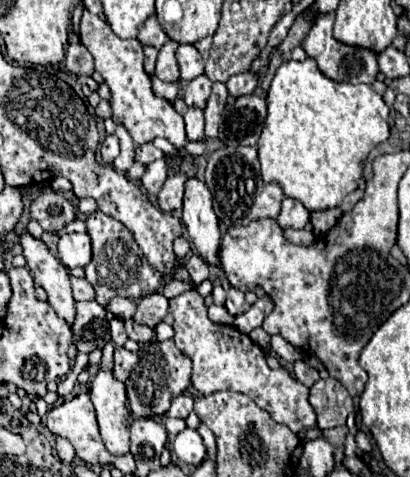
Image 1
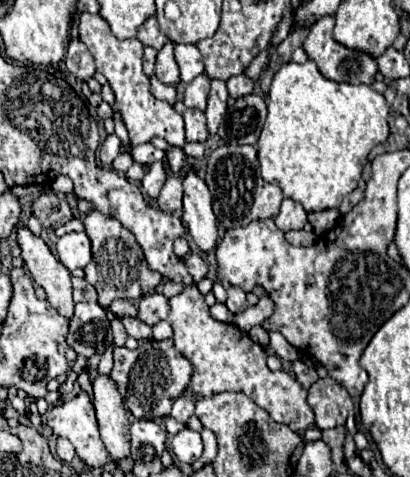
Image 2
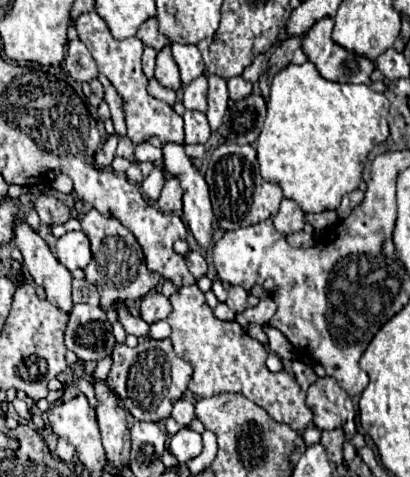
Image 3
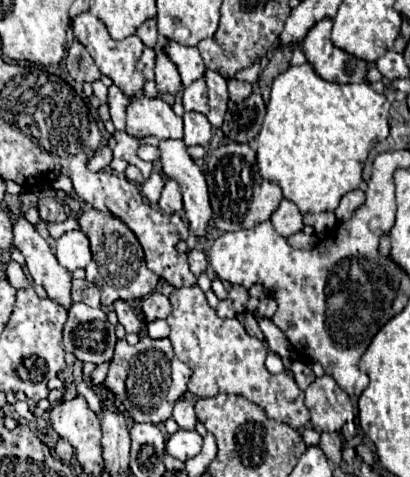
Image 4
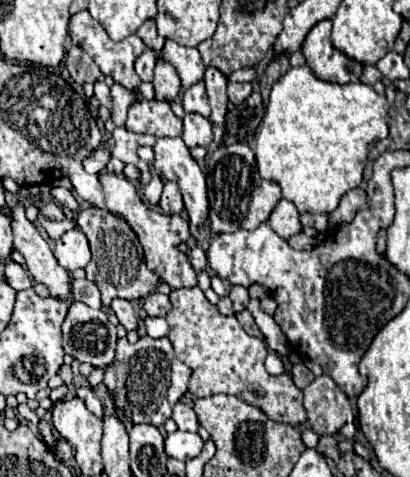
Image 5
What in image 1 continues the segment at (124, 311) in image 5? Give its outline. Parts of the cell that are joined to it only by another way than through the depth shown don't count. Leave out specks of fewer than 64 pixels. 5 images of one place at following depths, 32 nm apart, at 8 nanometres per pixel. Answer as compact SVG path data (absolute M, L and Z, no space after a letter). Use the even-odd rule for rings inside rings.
M132 318L124 320L124 324L126 324L128 338L132 338L132 340L136 340L140 344L146 344L146 342L150 342L154 338L154 330L152 328L148 328L144 324L136 324Z

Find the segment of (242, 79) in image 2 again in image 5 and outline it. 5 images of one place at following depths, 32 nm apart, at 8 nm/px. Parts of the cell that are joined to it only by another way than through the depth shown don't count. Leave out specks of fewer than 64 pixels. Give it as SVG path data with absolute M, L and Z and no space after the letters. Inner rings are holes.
M240 82L240 84L228 84L228 100L232 104L242 104L252 92L250 82Z

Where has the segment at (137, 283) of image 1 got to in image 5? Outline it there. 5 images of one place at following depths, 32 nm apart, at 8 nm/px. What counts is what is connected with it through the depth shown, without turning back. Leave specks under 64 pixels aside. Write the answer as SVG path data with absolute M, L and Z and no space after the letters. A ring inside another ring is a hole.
M90 206L78 212L76 228L82 230L90 242L92 260L86 266L86 278L100 288L104 306L108 306L114 298L142 300L156 290L158 276L146 268L144 252L138 242L138 236L134 234L134 230L128 226L124 218L112 212L104 212L96 206Z

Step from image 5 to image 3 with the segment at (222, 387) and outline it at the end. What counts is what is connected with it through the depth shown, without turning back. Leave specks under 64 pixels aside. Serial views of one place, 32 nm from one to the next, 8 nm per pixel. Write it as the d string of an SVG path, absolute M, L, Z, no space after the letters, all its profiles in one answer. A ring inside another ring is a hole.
M186 286L170 296L172 314L166 318L172 328L172 346L174 352L188 360L194 374L188 384L188 390L200 398L216 396L220 392L240 392L260 408L268 412L276 422L288 424L292 430L304 430L312 424L312 410L306 406L306 392L298 386L294 376L288 372L270 372L265 360L267 348L246 334L246 330L236 322L218 320L212 308L206 304L200 288Z

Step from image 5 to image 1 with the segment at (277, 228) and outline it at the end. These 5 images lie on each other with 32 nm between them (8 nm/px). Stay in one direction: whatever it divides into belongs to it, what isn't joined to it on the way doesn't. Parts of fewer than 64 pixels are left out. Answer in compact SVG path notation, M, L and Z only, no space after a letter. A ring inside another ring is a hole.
M284 198L282 202L282 210L280 210L280 216L276 218L278 226L280 228L304 228L308 224L308 218L310 218L310 212L304 208L304 204L300 204L298 200L292 200L292 198Z

